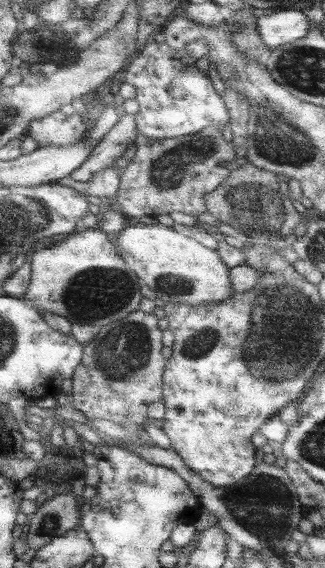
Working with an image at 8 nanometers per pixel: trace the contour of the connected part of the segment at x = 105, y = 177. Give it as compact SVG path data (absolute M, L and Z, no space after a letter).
M107 168L99 174L95 174L95 178L91 182L75 182L73 178L63 178L63 180L59 180L59 184L75 188L85 198L91 196L91 198L99 198L103 202L115 204L117 194L121 190L121 176L113 168Z

